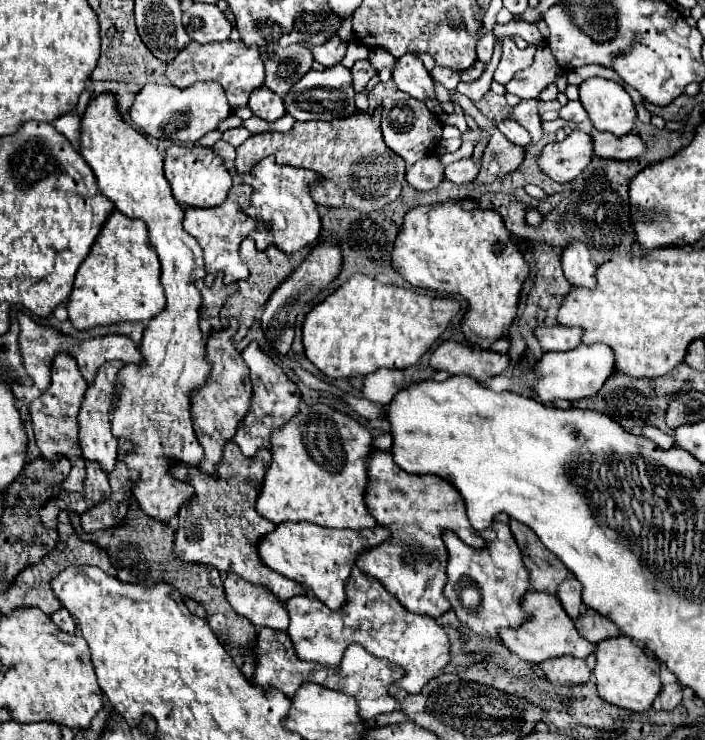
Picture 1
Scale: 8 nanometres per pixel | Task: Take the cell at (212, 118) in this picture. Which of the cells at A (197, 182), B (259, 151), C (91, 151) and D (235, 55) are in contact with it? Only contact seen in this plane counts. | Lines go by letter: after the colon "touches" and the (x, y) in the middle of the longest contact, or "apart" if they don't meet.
A: touches (186, 144)
B: apart
C: touches (139, 130)
D: touches (206, 80)

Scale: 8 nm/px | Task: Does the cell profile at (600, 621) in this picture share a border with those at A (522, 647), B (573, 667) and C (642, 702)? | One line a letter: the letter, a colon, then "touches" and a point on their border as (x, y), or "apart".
A: touches (580, 634)
B: apart
C: touches (607, 637)

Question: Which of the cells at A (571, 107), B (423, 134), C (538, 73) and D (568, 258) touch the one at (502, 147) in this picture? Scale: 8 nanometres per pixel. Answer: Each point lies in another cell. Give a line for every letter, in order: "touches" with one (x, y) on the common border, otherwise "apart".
A: apart
B: apart
C: apart
D: apart

